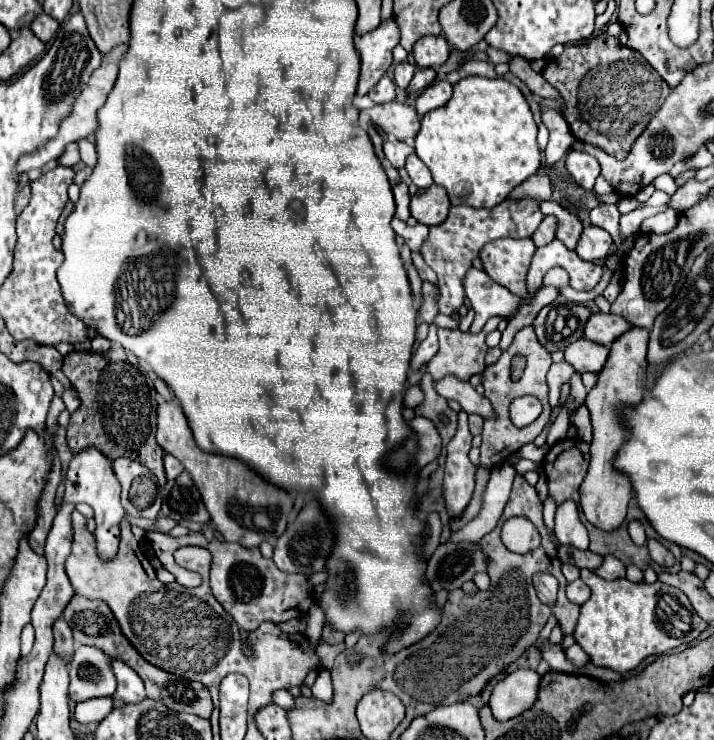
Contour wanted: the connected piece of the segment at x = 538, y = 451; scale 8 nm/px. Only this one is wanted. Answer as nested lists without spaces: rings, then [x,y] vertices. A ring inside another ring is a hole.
[[[528,443],[528,445],[524,445],[524,447],[520,449],[518,457],[520,457],[520,459],[530,459],[530,461],[542,461],[548,449],[550,449],[548,445],[544,445],[544,447],[536,447],[534,443]]]

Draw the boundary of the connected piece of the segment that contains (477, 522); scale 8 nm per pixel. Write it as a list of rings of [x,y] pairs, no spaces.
[[[502,463],[492,469],[482,495],[480,513],[458,531],[452,531],[452,543],[478,543],[484,535],[488,535],[488,531],[492,531],[492,527],[496,527],[508,501],[514,475],[516,471],[510,463]]]

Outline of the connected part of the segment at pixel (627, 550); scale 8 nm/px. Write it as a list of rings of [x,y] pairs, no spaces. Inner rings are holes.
[[[632,499],[630,501],[630,515],[626,517],[626,523],[620,529],[606,533],[606,531],[600,531],[600,529],[596,529],[594,525],[588,523],[586,529],[590,533],[590,551],[594,551],[594,553],[598,553],[602,557],[614,555],[626,567],[628,565],[636,565],[640,571],[646,571],[646,567],[652,567],[658,573],[660,567],[650,559],[646,545],[642,545],[642,547],[634,545],[632,539],[630,539],[630,535],[628,535],[628,523],[632,519],[638,521],[638,517],[644,517],[644,513],[640,513],[636,509],[636,501]]]

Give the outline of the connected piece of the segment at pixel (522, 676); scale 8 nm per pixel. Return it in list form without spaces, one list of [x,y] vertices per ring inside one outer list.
[[[516,669],[492,689],[490,709],[498,721],[508,721],[530,709],[538,695],[540,675],[532,669]]]

